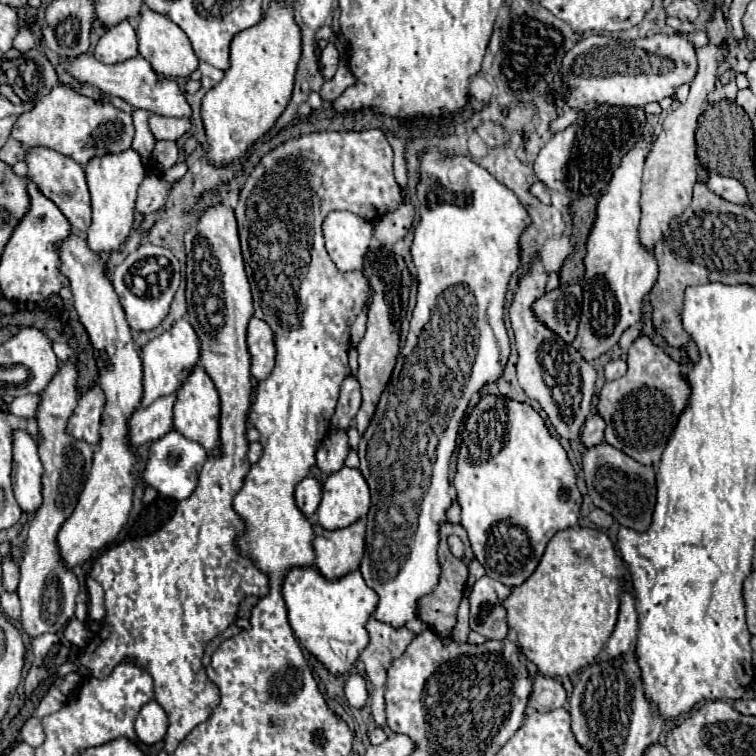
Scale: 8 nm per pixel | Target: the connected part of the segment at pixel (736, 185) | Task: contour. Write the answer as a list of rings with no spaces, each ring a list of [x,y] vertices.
[[[710,175],[708,183],[710,191],[714,191],[716,195],[720,195],[722,199],[730,201],[730,203],[740,203],[740,205],[750,205],[748,201],[748,193],[744,189],[744,185],[734,179],[734,177],[724,177],[724,175]]]

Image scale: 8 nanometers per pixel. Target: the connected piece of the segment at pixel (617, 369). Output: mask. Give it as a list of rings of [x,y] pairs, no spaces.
[[[616,359],[616,361],[608,361],[606,367],[604,367],[604,377],[606,381],[614,381],[618,377],[622,377],[626,371],[626,363],[622,359]]]

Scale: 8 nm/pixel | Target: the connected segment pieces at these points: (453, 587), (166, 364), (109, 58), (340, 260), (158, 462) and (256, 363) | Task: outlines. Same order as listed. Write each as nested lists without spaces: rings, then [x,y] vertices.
[[[444,523],[444,525],[442,525],[442,531],[440,531],[440,563],[442,563],[440,583],[438,583],[438,587],[436,587],[434,593],[430,593],[430,595],[426,595],[426,597],[422,597],[422,599],[418,601],[418,617],[420,617],[424,623],[428,623],[446,643],[450,641],[450,631],[452,631],[452,627],[456,625],[456,611],[458,611],[458,605],[460,605],[460,599],[462,599],[462,593],[464,593],[464,587],[466,587],[466,579],[468,579],[468,567],[466,567],[460,559],[456,559],[456,557],[450,553],[450,549],[448,549],[446,539],[448,539],[450,535],[458,535],[458,537],[462,539],[462,543],[464,543],[464,547],[466,547],[466,549],[464,549],[464,555],[466,555],[468,559],[474,557],[464,527],[462,527],[462,525]]]
[[[182,317],[178,319],[172,329],[162,333],[160,337],[146,343],[140,351],[142,365],[144,365],[144,395],[142,395],[142,407],[148,407],[162,395],[176,393],[178,387],[186,381],[188,373],[198,365],[200,361],[200,339],[194,331],[194,327]]]
[[[120,21],[118,25],[106,29],[94,47],[94,57],[104,65],[116,65],[136,55],[138,37],[128,21]]]
[[[334,211],[326,217],[322,229],[334,265],[342,273],[362,271],[364,255],[372,239],[372,223],[348,211]]]
[[[170,431],[166,437],[160,437],[152,445],[150,459],[144,469],[144,481],[146,481],[146,485],[154,487],[160,495],[182,501],[182,499],[190,497],[190,493],[196,489],[198,473],[200,473],[206,459],[208,459],[208,453],[200,443],[186,439],[178,431]]]
[[[252,317],[248,323],[248,351],[252,357],[250,373],[254,379],[262,381],[266,375],[270,375],[276,359],[276,347],[274,347],[274,333],[266,325],[266,321]]]

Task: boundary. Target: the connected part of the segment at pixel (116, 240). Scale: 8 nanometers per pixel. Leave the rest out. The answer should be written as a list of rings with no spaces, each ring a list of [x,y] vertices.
[[[128,149],[118,155],[104,155],[92,159],[86,165],[86,181],[92,197],[92,223],[86,231],[86,243],[94,253],[112,253],[130,237],[134,225],[136,195],[144,173],[144,163],[134,149]]]

